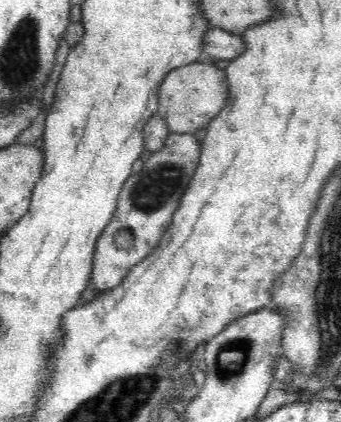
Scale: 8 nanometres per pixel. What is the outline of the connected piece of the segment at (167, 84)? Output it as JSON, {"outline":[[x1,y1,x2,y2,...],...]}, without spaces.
{"outline":[[202,59,167,73,159,86,159,109,156,113,167,122,170,132,192,134,197,129,208,127,213,117,227,103,228,96,226,71,217,68,214,61]]}

